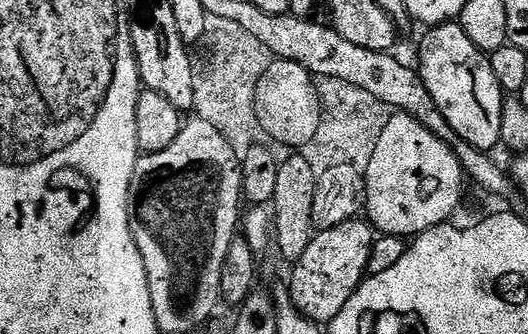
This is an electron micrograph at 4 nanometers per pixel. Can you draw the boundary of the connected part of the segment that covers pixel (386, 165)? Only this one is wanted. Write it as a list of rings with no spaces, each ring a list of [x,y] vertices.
[[[399,111],[388,119],[363,174],[366,217],[373,230],[405,239],[445,224],[459,207],[466,186],[466,174],[456,152],[418,118]]]

